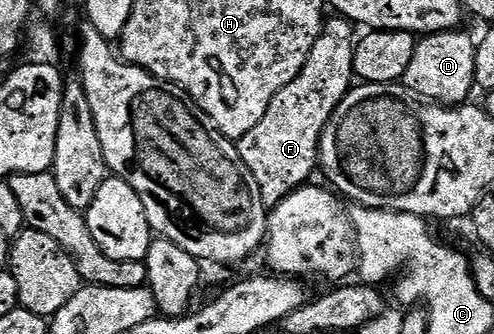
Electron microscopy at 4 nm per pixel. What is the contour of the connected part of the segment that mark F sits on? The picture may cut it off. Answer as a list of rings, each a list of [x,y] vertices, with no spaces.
[[[344,18],[326,19],[321,33],[315,38],[311,52],[303,70],[267,106],[267,114],[259,118],[255,130],[247,130],[236,141],[241,161],[249,175],[259,182],[259,194],[266,209],[273,209],[283,198],[287,198],[296,188],[306,187],[319,168],[321,158],[321,135],[339,102],[354,87],[353,46],[354,25]]]

